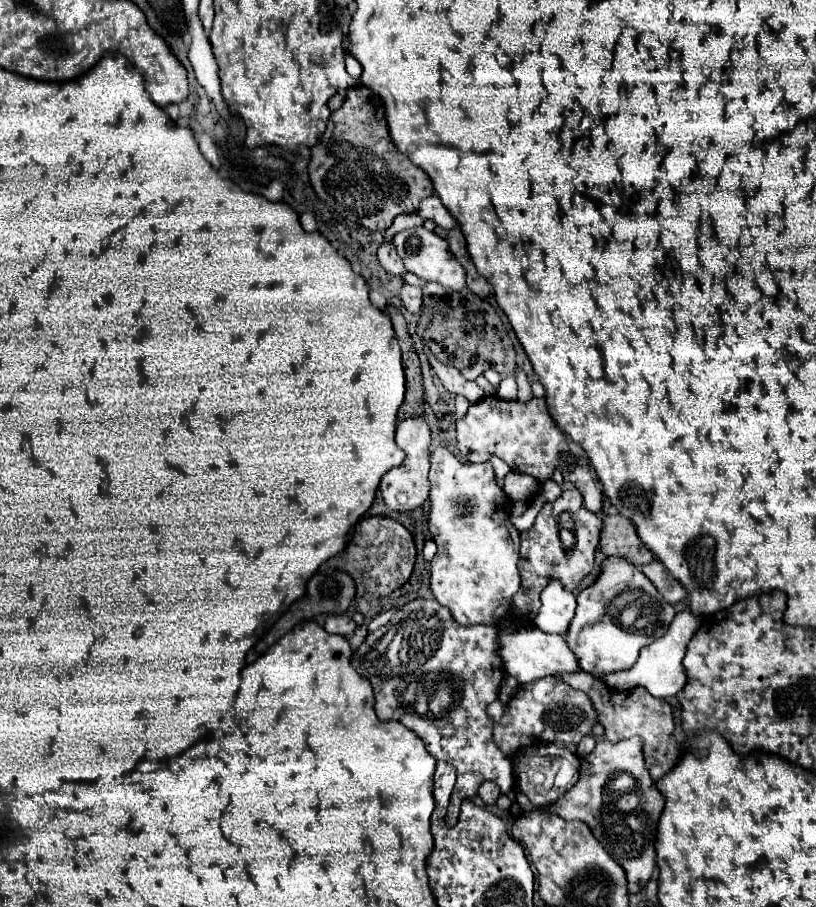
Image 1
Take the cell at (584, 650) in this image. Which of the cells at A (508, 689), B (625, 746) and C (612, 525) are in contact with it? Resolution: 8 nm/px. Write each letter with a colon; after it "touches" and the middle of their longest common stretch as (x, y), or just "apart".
A: apart
B: apart
C: touches (625, 559)

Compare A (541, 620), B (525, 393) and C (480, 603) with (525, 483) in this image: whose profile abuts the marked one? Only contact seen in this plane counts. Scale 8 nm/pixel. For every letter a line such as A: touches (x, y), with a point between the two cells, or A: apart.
A: apart
B: apart
C: touches (506, 495)

